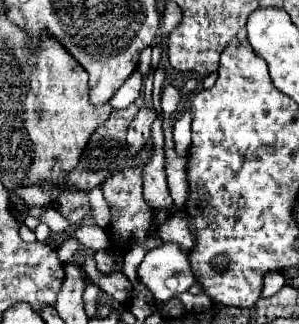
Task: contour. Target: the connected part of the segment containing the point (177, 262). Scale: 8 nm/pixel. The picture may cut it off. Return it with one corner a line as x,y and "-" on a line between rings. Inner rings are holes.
161,244
147,252
137,266
137,278
151,290
157,302
169,302
175,294
189,290
195,282
187,254
175,244

